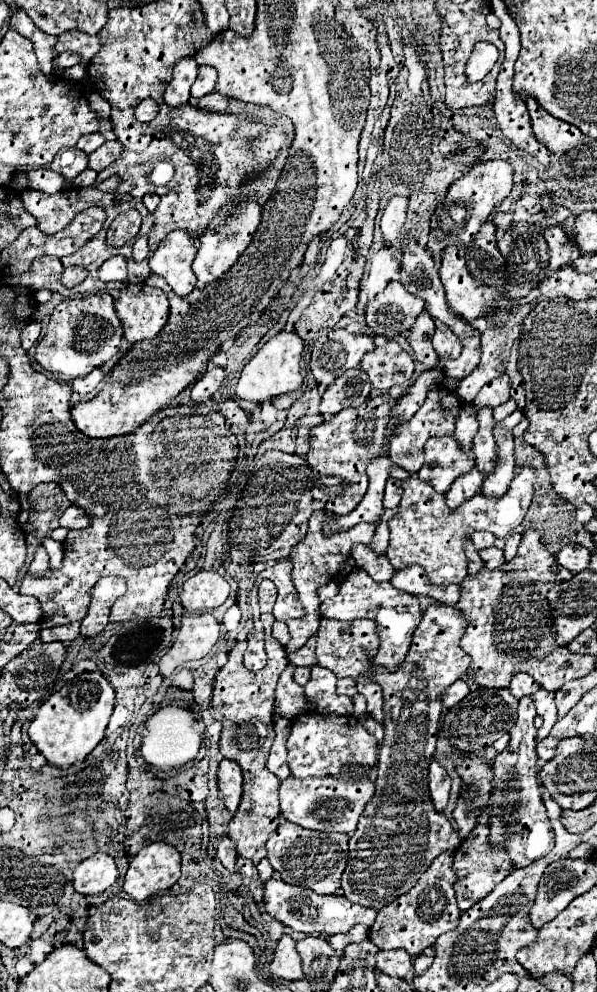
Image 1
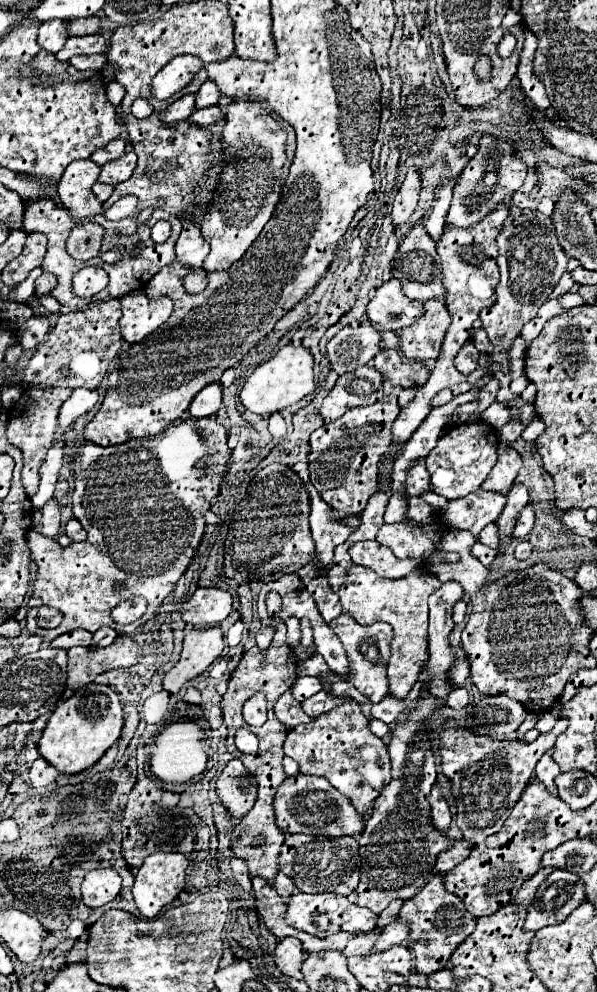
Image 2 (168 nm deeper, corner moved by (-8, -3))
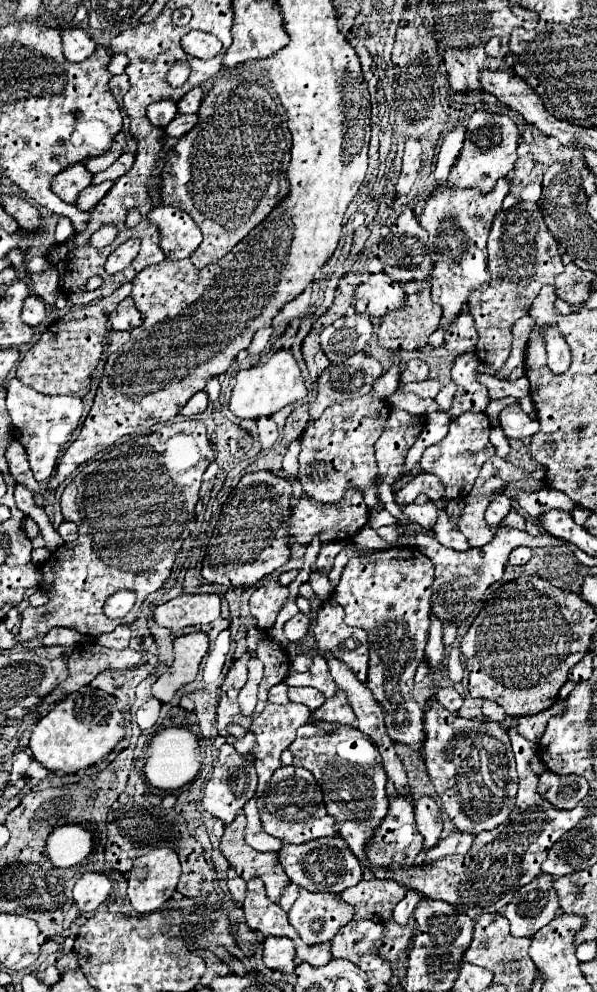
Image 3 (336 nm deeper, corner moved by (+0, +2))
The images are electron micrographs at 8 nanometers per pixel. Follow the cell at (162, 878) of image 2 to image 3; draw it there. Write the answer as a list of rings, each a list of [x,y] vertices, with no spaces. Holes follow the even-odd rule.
[[[157,847],[153,851],[149,851],[147,855],[137,857],[135,863],[133,863],[133,869],[129,871],[129,879],[127,879],[129,881],[127,895],[129,895],[129,901],[131,901],[133,909],[141,915],[157,911],[173,895],[173,891],[177,887],[177,881],[179,881],[179,875],[181,875],[179,857],[169,847]]]

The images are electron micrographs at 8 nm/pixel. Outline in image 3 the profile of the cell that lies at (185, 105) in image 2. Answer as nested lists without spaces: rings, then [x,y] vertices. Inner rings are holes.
[[[163,99],[157,103],[151,103],[147,107],[147,117],[153,125],[157,127],[165,127],[171,119],[177,117],[177,103],[171,99]]]

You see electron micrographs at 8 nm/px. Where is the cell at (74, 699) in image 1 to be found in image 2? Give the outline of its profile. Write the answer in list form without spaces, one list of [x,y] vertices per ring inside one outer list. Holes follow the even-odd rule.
[[[87,684],[73,692],[51,716],[43,736],[39,740],[41,756],[55,766],[63,774],[79,774],[85,768],[93,766],[119,738],[123,728],[123,714],[121,714],[121,700],[119,694],[101,684]]]

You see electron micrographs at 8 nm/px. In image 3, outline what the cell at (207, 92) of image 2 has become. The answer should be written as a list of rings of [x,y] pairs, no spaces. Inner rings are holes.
[[[193,87],[189,93],[185,93],[185,97],[177,103],[179,113],[197,113],[203,101],[203,87]]]

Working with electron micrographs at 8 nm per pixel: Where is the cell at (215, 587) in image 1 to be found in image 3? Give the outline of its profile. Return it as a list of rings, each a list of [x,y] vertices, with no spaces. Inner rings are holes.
[[[215,593],[179,595],[155,609],[155,621],[173,631],[189,625],[207,625],[219,617],[221,597]]]

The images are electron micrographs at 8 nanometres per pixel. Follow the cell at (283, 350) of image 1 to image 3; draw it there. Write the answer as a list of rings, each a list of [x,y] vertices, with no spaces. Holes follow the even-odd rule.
[[[279,349],[269,361],[253,365],[249,369],[243,369],[237,373],[235,377],[235,387],[231,391],[231,399],[229,399],[229,409],[233,415],[241,417],[241,419],[259,419],[265,415],[273,415],[279,409],[283,409],[289,403],[297,403],[301,399],[305,399],[307,395],[307,387],[305,381],[301,377],[301,369],[299,363],[295,361],[291,351]]]

